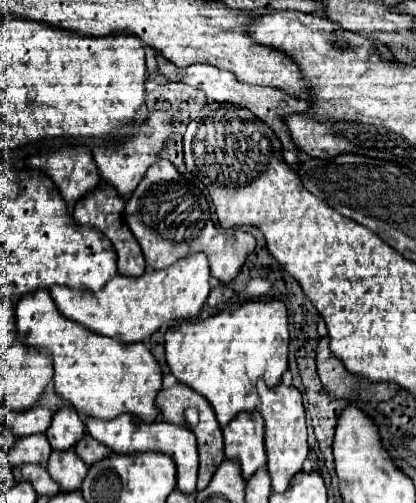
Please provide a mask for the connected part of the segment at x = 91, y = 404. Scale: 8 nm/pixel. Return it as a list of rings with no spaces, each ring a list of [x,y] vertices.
[[[48,290],[28,294],[18,302],[16,334],[22,344],[50,354],[54,364],[54,392],[80,416],[112,420],[128,412],[146,424],[158,418],[154,398],[162,388],[162,370],[142,342],[126,346],[74,324],[58,312]]]

